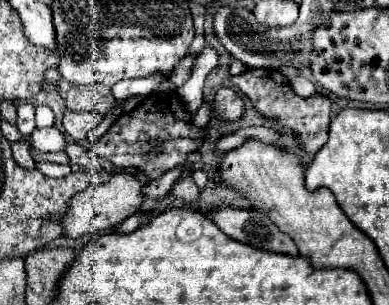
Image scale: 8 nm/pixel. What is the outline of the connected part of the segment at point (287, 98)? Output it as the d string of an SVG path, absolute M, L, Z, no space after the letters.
M250 68L240 76L232 76L232 84L238 86L256 106L256 110L268 118L278 120L278 124L290 132L300 134L302 144L308 152L316 154L328 140L328 126L332 118L332 102L326 96L312 96L312 98L300 98L292 92L290 82L278 72L278 70L258 70Z

